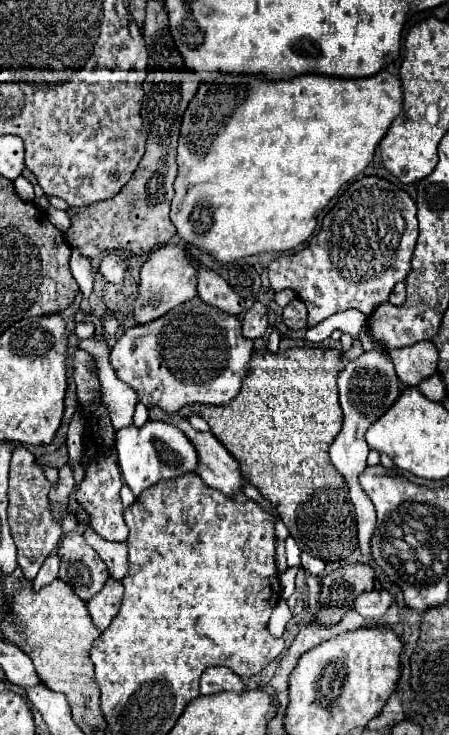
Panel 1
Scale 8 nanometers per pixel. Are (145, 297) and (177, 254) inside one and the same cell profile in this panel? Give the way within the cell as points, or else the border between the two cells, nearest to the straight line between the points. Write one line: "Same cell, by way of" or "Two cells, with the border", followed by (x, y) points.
Same cell, by way of (149, 294), (157, 275)

